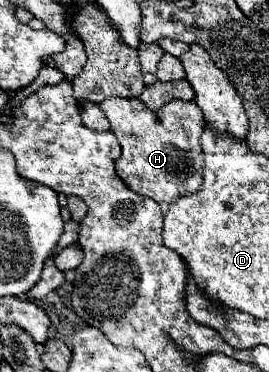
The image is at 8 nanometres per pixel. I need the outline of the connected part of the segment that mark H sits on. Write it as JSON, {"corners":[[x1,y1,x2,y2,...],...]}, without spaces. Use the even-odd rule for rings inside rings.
{"corners":[[109,97,101,103,111,131,119,139,123,153,115,161,117,175,125,185,157,203,171,205,175,199,193,195,203,185,203,149,201,133,205,119,193,101,173,99,159,111,151,111,137,97]]}

